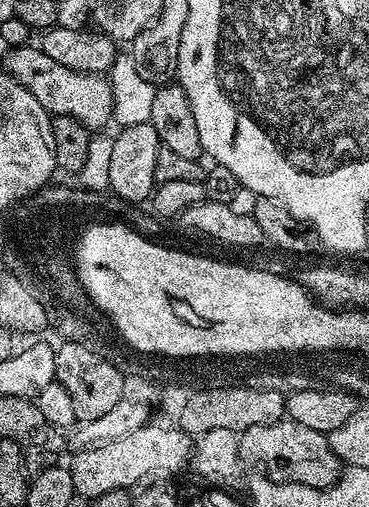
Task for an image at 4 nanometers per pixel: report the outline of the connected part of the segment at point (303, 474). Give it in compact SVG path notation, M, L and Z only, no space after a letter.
M285 416L274 424L258 424L239 431L240 457L250 467L257 466L263 477L275 482L306 484L310 488L326 488L340 479L342 463L330 448L328 436L314 432L314 428L292 421Z

